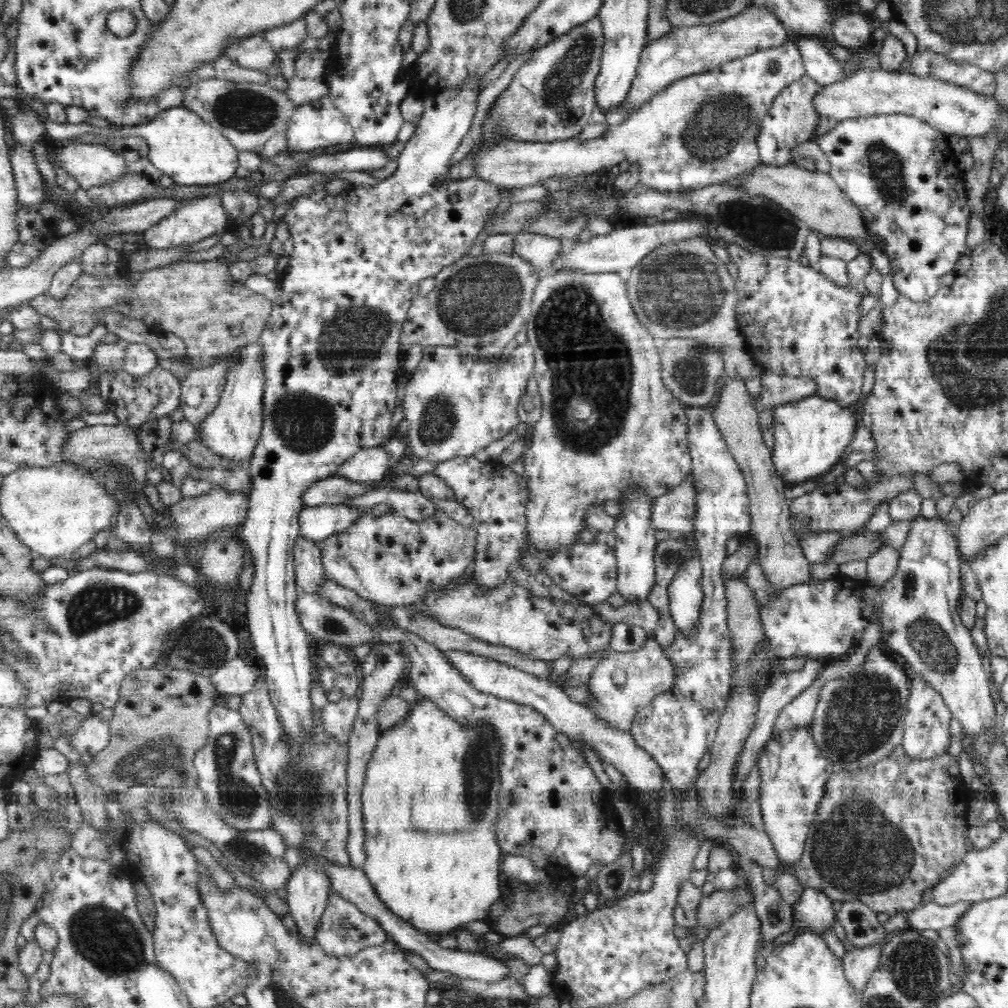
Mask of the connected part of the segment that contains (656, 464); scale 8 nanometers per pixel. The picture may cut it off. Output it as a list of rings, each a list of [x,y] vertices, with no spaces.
[[[560,270],[539,278],[534,289],[531,304],[531,316],[527,327],[526,349],[534,353],[533,377],[536,379],[539,395],[542,399],[541,417],[532,425],[532,440],[530,448],[525,452],[522,461],[525,466],[523,477],[527,480],[529,489],[529,501],[526,504],[527,530],[529,533],[529,544],[527,554],[518,563],[528,567],[533,576],[541,577],[542,562],[546,562],[550,556],[561,553],[566,546],[580,542],[579,532],[586,528],[586,512],[590,505],[603,506],[607,499],[621,501],[621,494],[632,485],[640,485],[644,493],[652,500],[668,494],[681,482],[691,476],[693,469],[692,455],[687,439],[687,416],[686,404],[673,395],[666,388],[662,375],[660,375],[660,355],[654,346],[654,337],[650,331],[639,322],[635,310],[631,305],[627,294],[627,274],[621,272],[590,274],[582,270]]]

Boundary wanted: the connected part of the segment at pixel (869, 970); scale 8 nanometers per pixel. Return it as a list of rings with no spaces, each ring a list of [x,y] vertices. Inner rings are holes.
[[[889,935],[886,936],[886,939],[870,946],[846,951],[841,958],[846,980],[859,994],[862,994],[862,990],[872,978],[873,972],[878,968],[880,956],[882,956],[882,950],[884,950],[884,944],[886,944],[888,937]]]

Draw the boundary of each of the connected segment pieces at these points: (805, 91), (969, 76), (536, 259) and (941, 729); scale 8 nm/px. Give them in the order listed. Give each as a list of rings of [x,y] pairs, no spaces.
[[[807,75],[782,90],[774,100],[769,114],[760,122],[760,134],[756,138],[762,162],[766,165],[784,166],[791,164],[792,150],[814,138],[819,113],[814,107],[814,99],[822,90],[822,86]]]
[[[932,51],[916,52],[912,57],[908,57],[908,62],[907,73],[921,78],[934,78],[941,82],[950,82],[983,96],[995,96],[997,87],[995,74],[982,70],[976,65],[952,63],[942,54]]]
[[[518,233],[513,236],[513,251],[536,267],[538,272],[554,265],[560,256],[562,243],[558,239],[536,233]]]
[[[914,675],[911,678],[907,709],[903,718],[902,749],[912,759],[933,759],[948,753],[950,744],[951,710],[946,706],[942,695],[924,681],[924,677]]]

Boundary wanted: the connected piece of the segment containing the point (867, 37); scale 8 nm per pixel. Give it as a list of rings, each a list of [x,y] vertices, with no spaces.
[[[865,14],[843,15],[832,24],[835,43],[850,50],[862,50],[872,40],[871,20]]]

